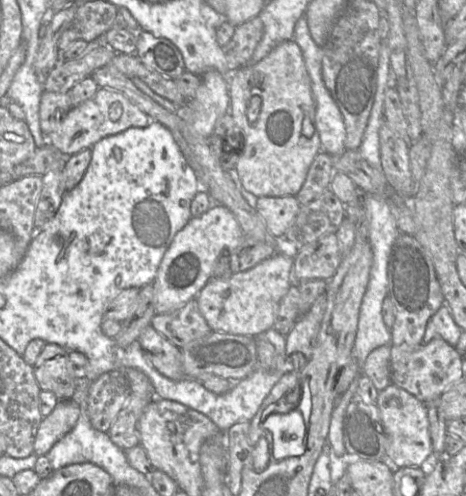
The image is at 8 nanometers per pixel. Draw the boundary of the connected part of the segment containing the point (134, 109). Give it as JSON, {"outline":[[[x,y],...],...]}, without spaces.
{"outline":[[[99,88],[92,98],[67,112],[55,130],[47,136],[47,142],[65,155],[74,155],[86,148],[92,148],[107,136],[121,133],[130,127],[144,128],[150,122],[150,117],[122,93]]]}

